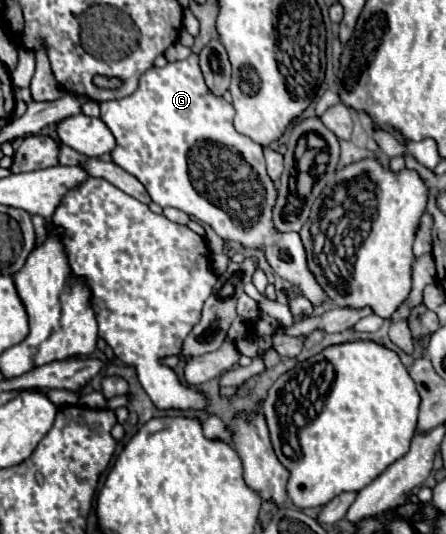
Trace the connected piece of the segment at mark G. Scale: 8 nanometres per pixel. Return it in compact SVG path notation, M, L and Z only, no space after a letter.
M188 56L182 62L166 64L164 68L150 68L140 76L138 90L122 100L102 102L102 120L112 130L116 138L116 148L112 152L112 162L136 176L148 190L150 198L158 206L172 206L178 208L200 222L212 226L212 230L228 240L240 242L248 248L262 250L266 254L268 264L272 270L294 284L314 306L330 302L322 286L314 280L306 264L306 252L298 232L274 232L272 222L272 208L276 204L276 188L264 168L264 154L262 146L236 132L232 118L234 106L220 96L214 96L204 82L204 76L198 66L198 56Z

